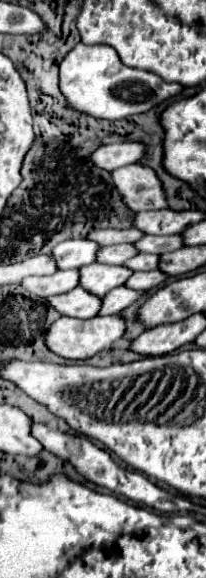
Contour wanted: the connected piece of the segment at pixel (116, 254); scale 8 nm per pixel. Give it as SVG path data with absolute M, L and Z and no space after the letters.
M113 245L113 247L101 247L101 251L97 251L97 259L99 263L117 263L123 265L127 259L135 257L135 247L133 245Z

